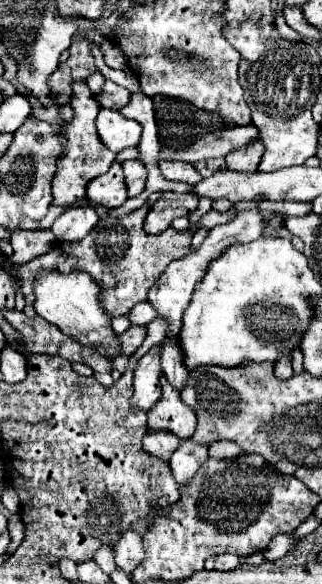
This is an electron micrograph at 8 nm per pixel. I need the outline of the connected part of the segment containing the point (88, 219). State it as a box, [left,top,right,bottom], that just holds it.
[51,207,99,241]

